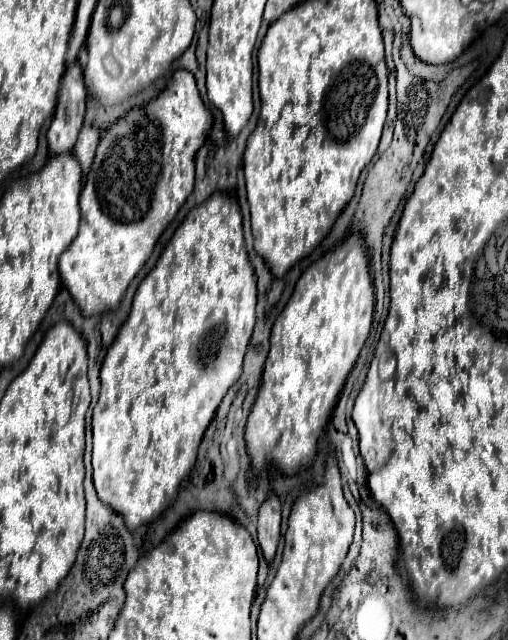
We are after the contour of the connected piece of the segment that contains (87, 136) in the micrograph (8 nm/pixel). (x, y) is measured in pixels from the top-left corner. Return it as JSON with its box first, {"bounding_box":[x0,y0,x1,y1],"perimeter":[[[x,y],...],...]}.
{"bounding_box":[73,125,101,175],"perimeter":[[[85,125],[79,133],[79,139],[75,143],[75,149],[73,149],[73,155],[79,159],[81,167],[83,167],[83,175],[89,173],[89,167],[91,167],[91,161],[95,157],[95,149],[97,149],[97,143],[99,143],[99,137],[101,137],[101,127],[97,125]]]}

